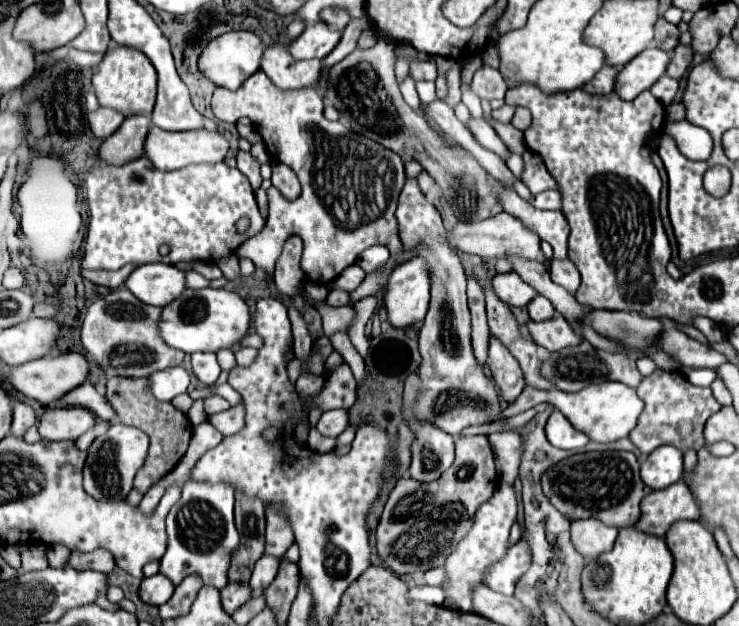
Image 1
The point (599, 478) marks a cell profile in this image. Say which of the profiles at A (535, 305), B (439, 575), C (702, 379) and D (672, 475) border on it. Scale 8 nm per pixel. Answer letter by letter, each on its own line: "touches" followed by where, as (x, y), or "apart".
A: apart
B: apart
C: apart
D: touches (641, 478)

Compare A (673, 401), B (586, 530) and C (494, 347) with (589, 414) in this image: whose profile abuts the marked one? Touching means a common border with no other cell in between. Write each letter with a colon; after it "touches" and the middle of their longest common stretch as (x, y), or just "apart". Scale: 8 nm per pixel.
A: touches (640, 413)
B: apart
C: touches (518, 396)

